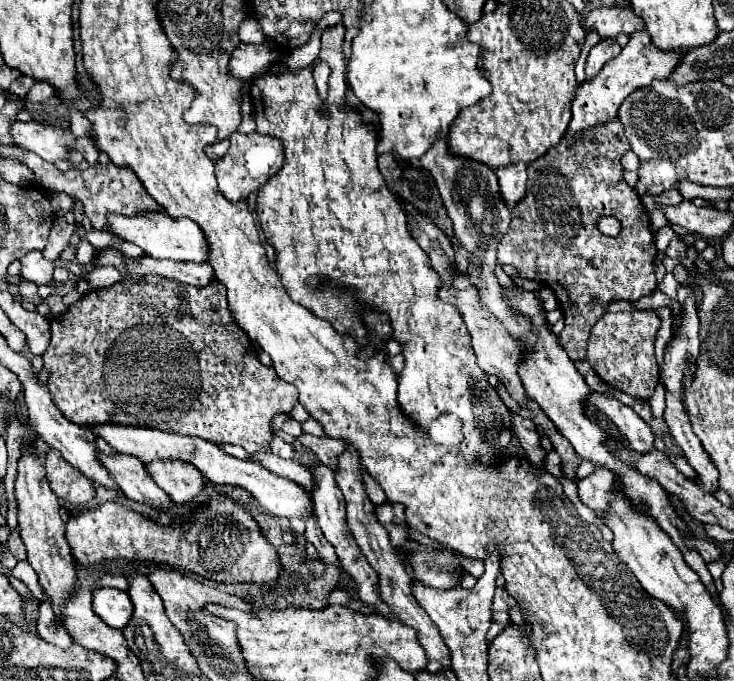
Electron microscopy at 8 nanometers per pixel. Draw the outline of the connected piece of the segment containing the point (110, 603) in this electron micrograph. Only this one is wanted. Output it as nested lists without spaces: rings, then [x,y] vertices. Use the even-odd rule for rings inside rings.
[[[99,588],[93,594],[93,610],[107,626],[123,630],[133,616],[133,602],[127,592],[117,588]]]

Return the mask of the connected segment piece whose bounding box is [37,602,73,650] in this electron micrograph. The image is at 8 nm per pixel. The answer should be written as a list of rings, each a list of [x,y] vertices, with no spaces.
[[[43,602],[39,606],[39,618],[37,618],[37,632],[41,632],[41,638],[49,644],[55,644],[63,650],[67,650],[73,640],[71,636],[67,634],[67,630],[55,620],[55,614],[53,610],[49,608],[49,602]]]

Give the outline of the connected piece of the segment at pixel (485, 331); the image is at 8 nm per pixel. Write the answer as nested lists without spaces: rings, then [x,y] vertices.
[[[433,250],[429,252],[429,258],[431,258],[431,264],[433,268],[439,272],[441,280],[443,280],[443,286],[439,290],[439,298],[443,298],[445,302],[453,304],[459,308],[463,320],[465,320],[465,326],[471,334],[471,346],[475,350],[475,356],[477,356],[477,364],[479,368],[485,372],[485,374],[493,374],[499,378],[499,382],[509,390],[511,398],[519,404],[519,406],[525,406],[527,404],[527,394],[525,394],[525,388],[523,388],[523,382],[521,382],[521,376],[519,376],[519,366],[523,362],[523,356],[521,356],[521,350],[517,350],[517,342],[511,338],[511,334],[497,322],[497,318],[493,318],[493,314],[489,314],[481,302],[479,302],[479,294],[477,290],[473,290],[473,286],[469,284],[469,280],[465,276],[457,276],[453,282],[449,280],[449,262],[447,262],[447,256],[443,250]]]

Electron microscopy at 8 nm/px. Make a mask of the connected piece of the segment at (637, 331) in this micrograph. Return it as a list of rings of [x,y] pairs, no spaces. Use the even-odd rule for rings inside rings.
[[[629,310],[603,314],[589,332],[587,360],[599,378],[639,400],[649,400],[659,382],[659,368],[655,362],[655,340],[661,328],[661,318],[655,310]]]

